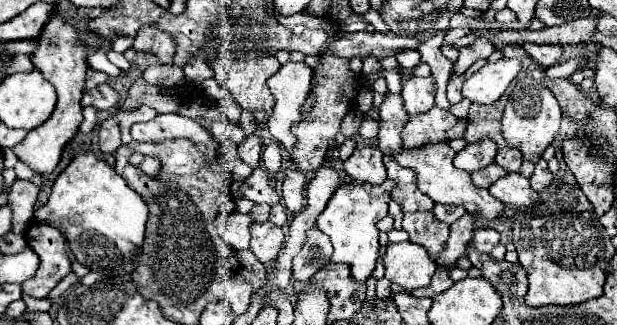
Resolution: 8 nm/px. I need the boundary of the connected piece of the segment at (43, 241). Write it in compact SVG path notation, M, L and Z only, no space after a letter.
M39 221L29 227L25 239L39 255L41 265L35 277L23 283L23 291L29 297L45 299L51 293L51 289L67 273L71 273L71 263L67 257L67 239L63 237L59 229L49 227L47 223L39 223Z

